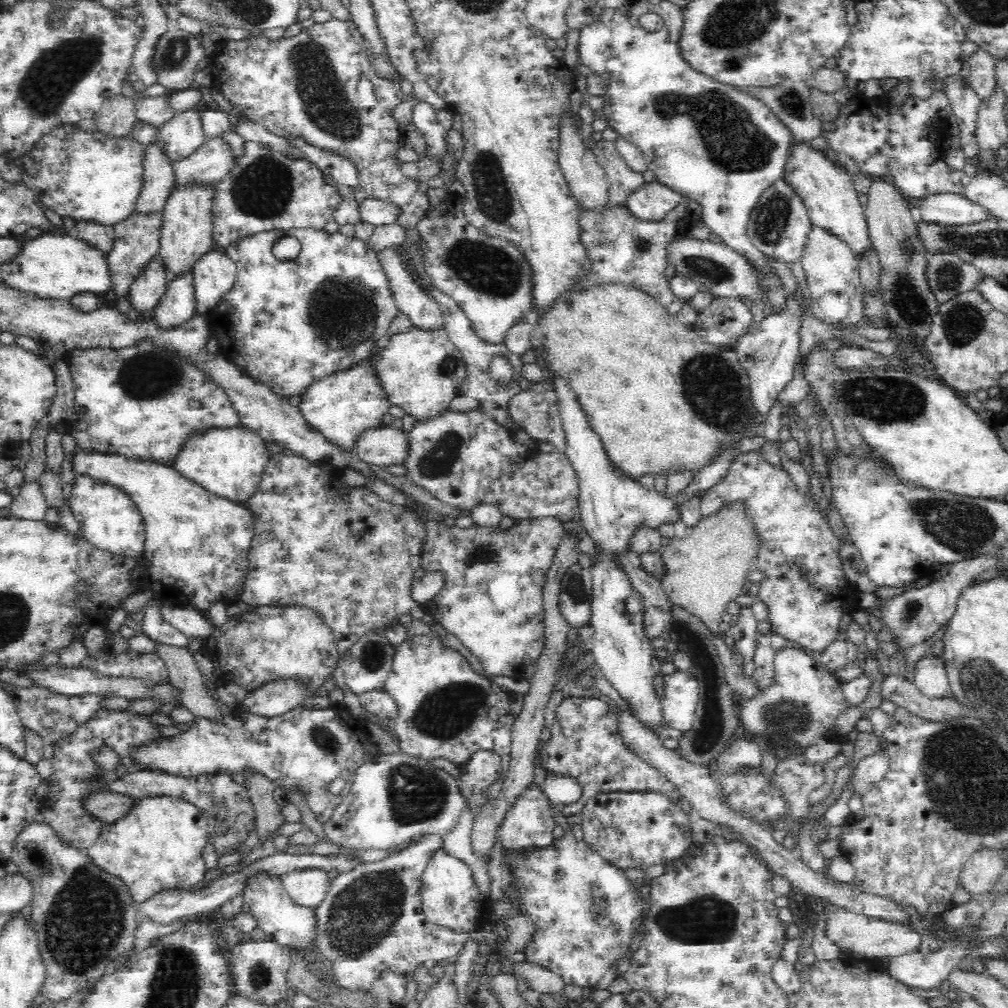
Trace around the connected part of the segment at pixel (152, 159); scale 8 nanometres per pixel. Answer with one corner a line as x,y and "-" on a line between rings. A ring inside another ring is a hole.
159,143
145,147
142,186
133,214
150,216
161,212
173,185
173,167
167,158
163,158

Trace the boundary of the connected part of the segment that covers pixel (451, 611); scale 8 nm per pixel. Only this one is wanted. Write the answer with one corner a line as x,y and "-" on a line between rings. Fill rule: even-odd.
420,514
421,520
425,522
426,532
428,532
428,538
426,538
426,544
424,544
424,550
422,550
421,568
426,571
442,571
446,573
446,580
444,580
444,588
438,594
435,594
431,600
434,602
430,606
432,612
426,612
426,614
432,614
437,624
440,624
444,630
448,630
454,638
460,640
460,644
472,652
472,656
480,662
484,674
490,676
510,676
515,679
527,677
527,667
534,666
542,652
544,651
544,603
543,603
543,588
545,586
546,574
548,574
550,567
554,564
553,558
556,554
558,545
561,538
565,535
564,523
553,517
543,517
538,519
520,519
515,520
513,526
506,529
486,528
472,525
468,528
460,528
454,526
444,526
441,522
430,522
424,516

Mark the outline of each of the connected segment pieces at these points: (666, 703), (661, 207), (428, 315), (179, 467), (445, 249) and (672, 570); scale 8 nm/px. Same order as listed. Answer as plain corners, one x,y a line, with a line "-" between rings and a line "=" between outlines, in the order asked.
680,670
670,675
663,675
662,709
664,721
669,728
680,730
683,734
690,732
694,727
695,712
699,701
699,684
694,675
686,674
=
657,181
646,183
632,192
627,200
629,211
646,222
662,220
677,204
687,203
688,198
=
389,247
377,256
399,313
408,317
414,328
430,332
443,328
443,317
438,304
434,303
410,274
403,250
=
243,425
230,428
212,427
188,435
170,467
210,494
246,504
259,483
270,449
269,443
=
462,199
455,201
446,215
450,232
446,238
430,240
430,256
425,257
429,279
456,302
480,340
503,343
508,330
534,312
533,268
509,241
493,239
474,228
463,213
=
741,504
726,506
720,512
708,517
703,518
697,526
688,527
684,536
672,536
670,543
660,548
661,575
657,579
670,604
679,606
699,618
715,637
720,634
718,624
721,622
722,613
736,596
744,592
743,588
747,583
746,573
755,569
753,558
757,553
757,538
753,534
752,525
748,523
748,517
745,516
745,510

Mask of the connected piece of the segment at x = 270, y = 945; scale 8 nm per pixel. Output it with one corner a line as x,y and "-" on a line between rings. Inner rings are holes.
248,937
230,949
230,972
232,974
233,994
248,995
255,1002
275,1004
285,998
287,992
286,974
290,966
290,947
282,946
274,939
254,942

